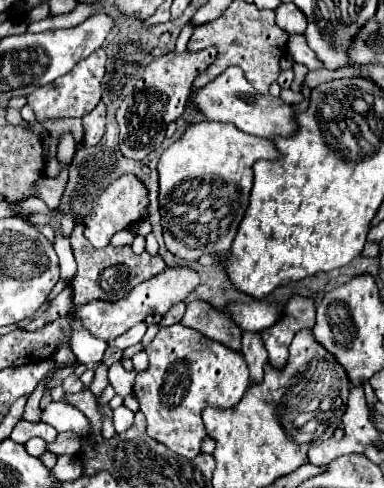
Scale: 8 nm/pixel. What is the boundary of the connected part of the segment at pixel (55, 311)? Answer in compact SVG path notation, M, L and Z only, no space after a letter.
M64 288L64 290L50 302L50 306L48 306L36 320L32 320L32 322L30 322L28 326L24 326L24 328L26 328L26 330L38 330L38 328L42 328L42 326L48 324L48 322L54 322L56 318L66 316L70 304L72 304L72 288Z

